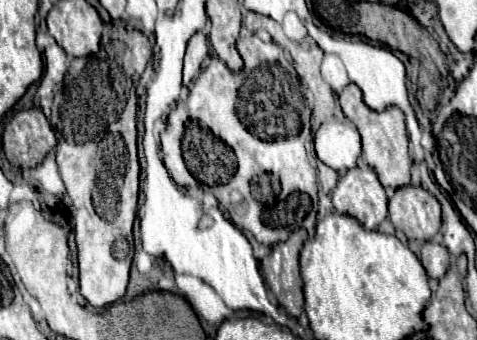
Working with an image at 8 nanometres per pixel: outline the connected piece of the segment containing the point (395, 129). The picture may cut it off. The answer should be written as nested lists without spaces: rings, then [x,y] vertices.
[[[349,83],[339,93],[339,105],[347,119],[355,123],[363,139],[363,161],[377,173],[383,187],[405,187],[411,181],[411,157],[407,151],[407,129],[405,129],[405,115],[399,107],[389,107],[383,113],[377,113],[365,105],[361,99],[361,89],[355,83]]]

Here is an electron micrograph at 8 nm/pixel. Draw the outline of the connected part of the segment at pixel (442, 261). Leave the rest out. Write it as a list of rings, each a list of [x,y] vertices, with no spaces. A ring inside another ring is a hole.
[[[433,241],[423,243],[419,259],[421,259],[427,275],[433,279],[441,279],[447,273],[449,263],[451,263],[447,249],[441,243],[433,243]]]

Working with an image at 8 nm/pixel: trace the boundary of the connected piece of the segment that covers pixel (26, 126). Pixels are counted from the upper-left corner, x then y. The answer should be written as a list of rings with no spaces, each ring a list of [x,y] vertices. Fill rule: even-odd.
[[[39,107],[15,113],[3,131],[3,151],[9,163],[21,169],[37,167],[55,143],[53,127]]]

